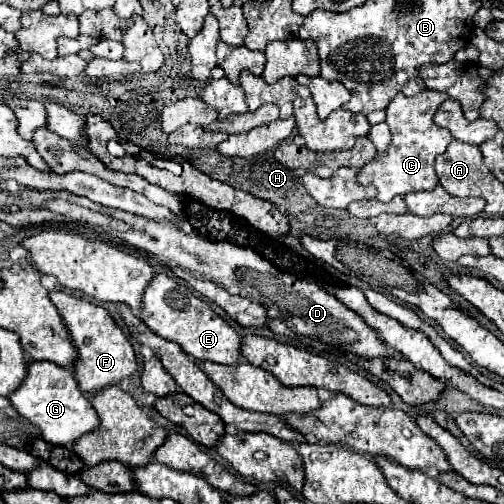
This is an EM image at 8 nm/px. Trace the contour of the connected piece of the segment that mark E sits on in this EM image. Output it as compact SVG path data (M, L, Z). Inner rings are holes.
M157 275L149 283L143 295L141 321L145 321L145 325L159 337L179 343L183 351L197 361L235 365L241 357L241 335L225 319L221 319L203 299L193 295L187 285L167 275Z

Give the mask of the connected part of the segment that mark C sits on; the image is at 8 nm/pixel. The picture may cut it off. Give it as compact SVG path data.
M421 91L413 97L395 95L395 99L387 107L387 125L391 129L389 149L369 161L357 175L361 185L373 185L377 189L377 201L391 201L395 195L407 195L413 191L431 191L439 179L435 175L435 157L445 151L451 143L449 131L441 129L433 121L433 113L447 99L441 91Z

